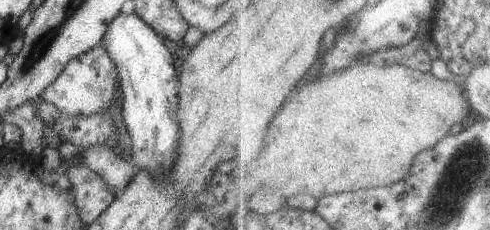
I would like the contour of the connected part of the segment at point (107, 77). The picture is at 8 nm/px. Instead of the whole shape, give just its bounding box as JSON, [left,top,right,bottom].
[40,44,118,117]

